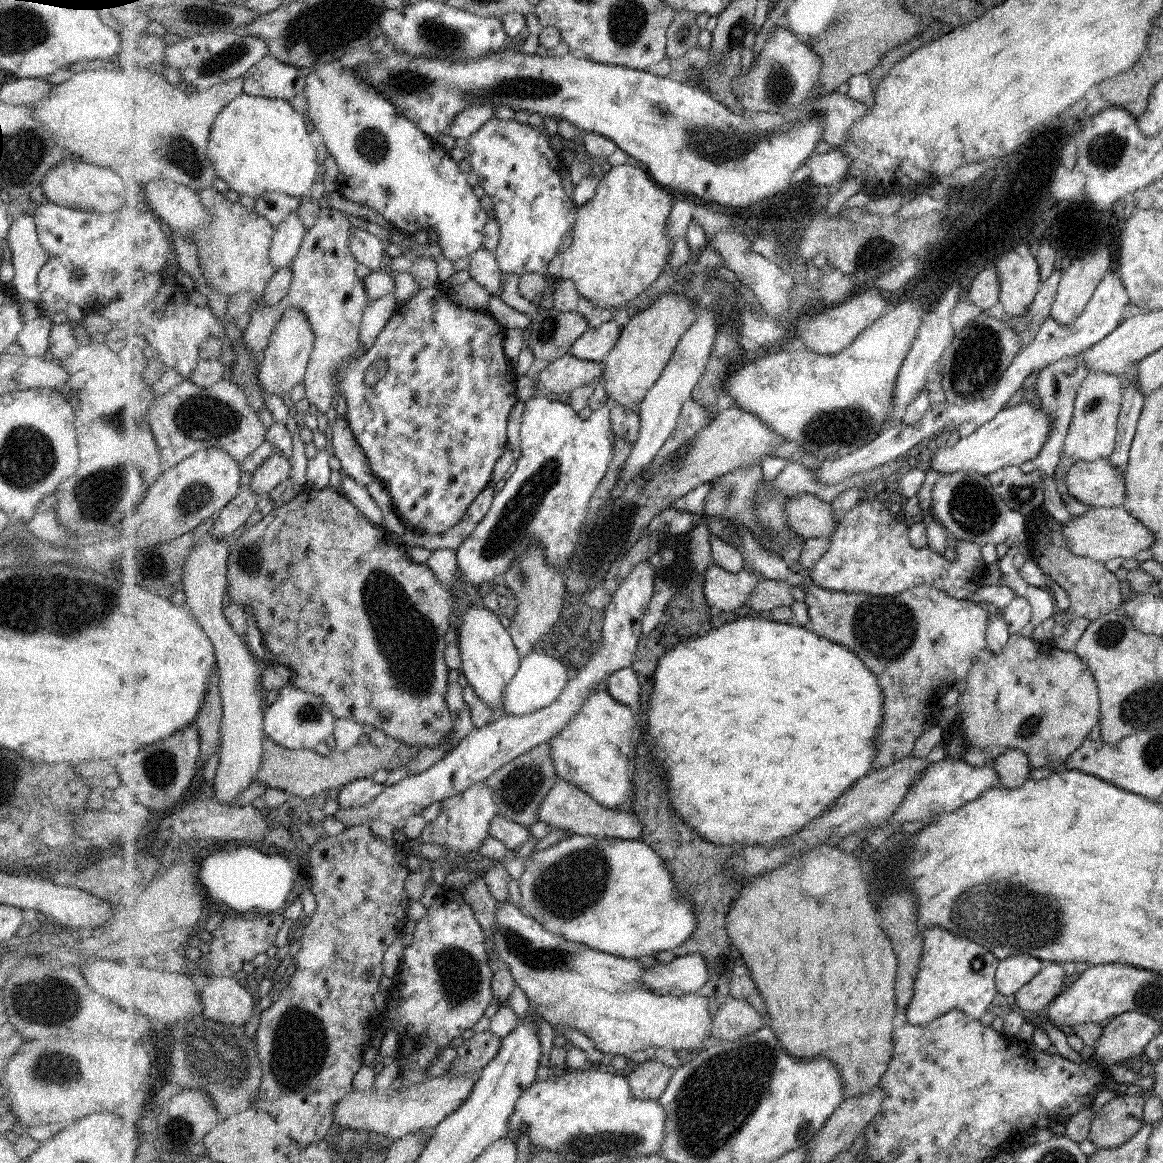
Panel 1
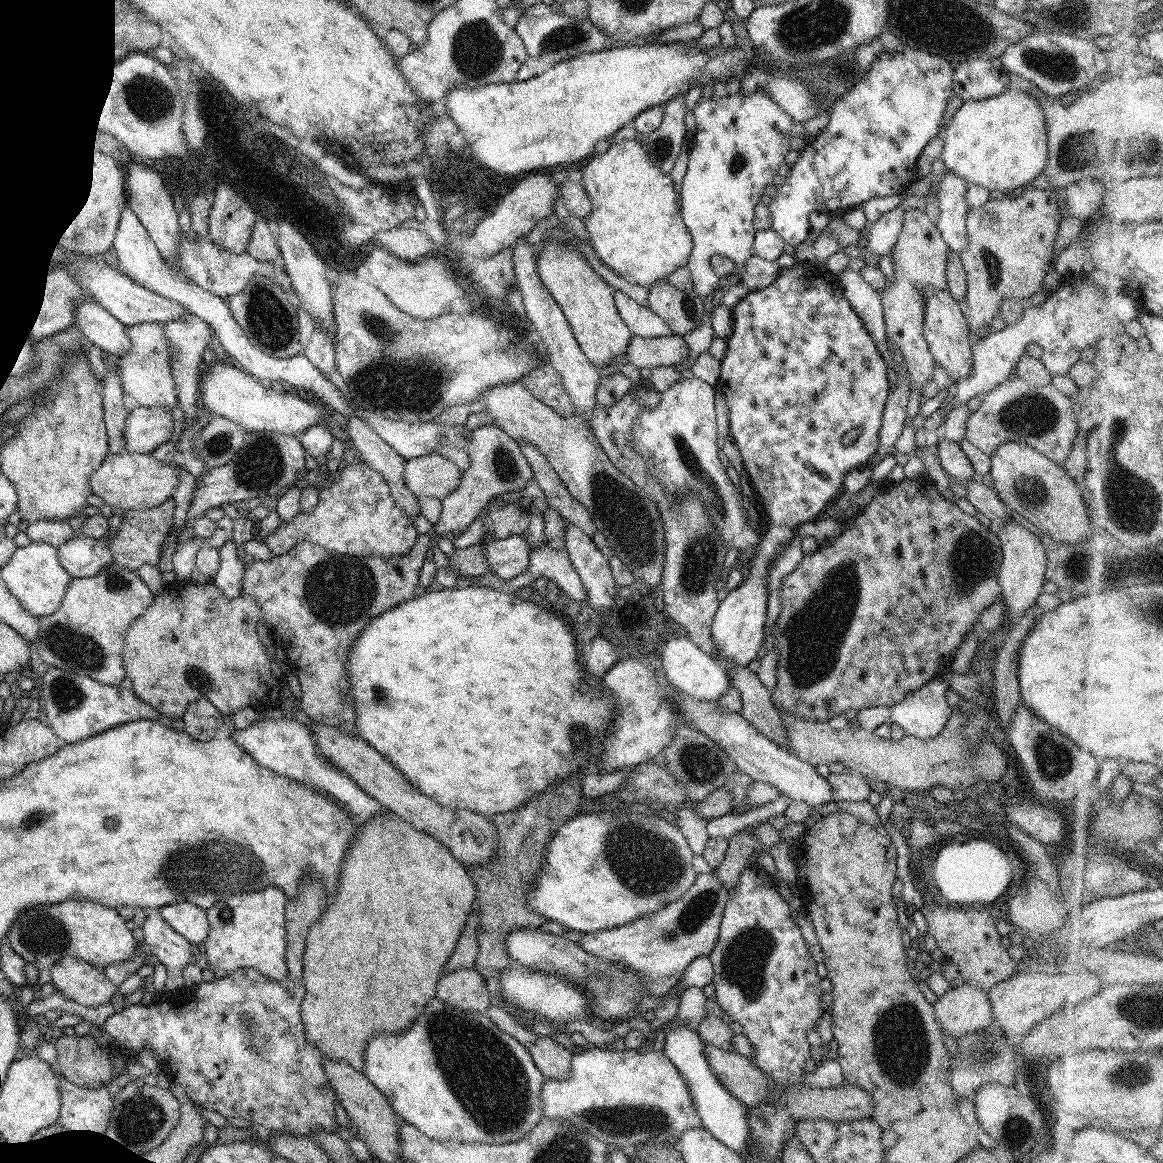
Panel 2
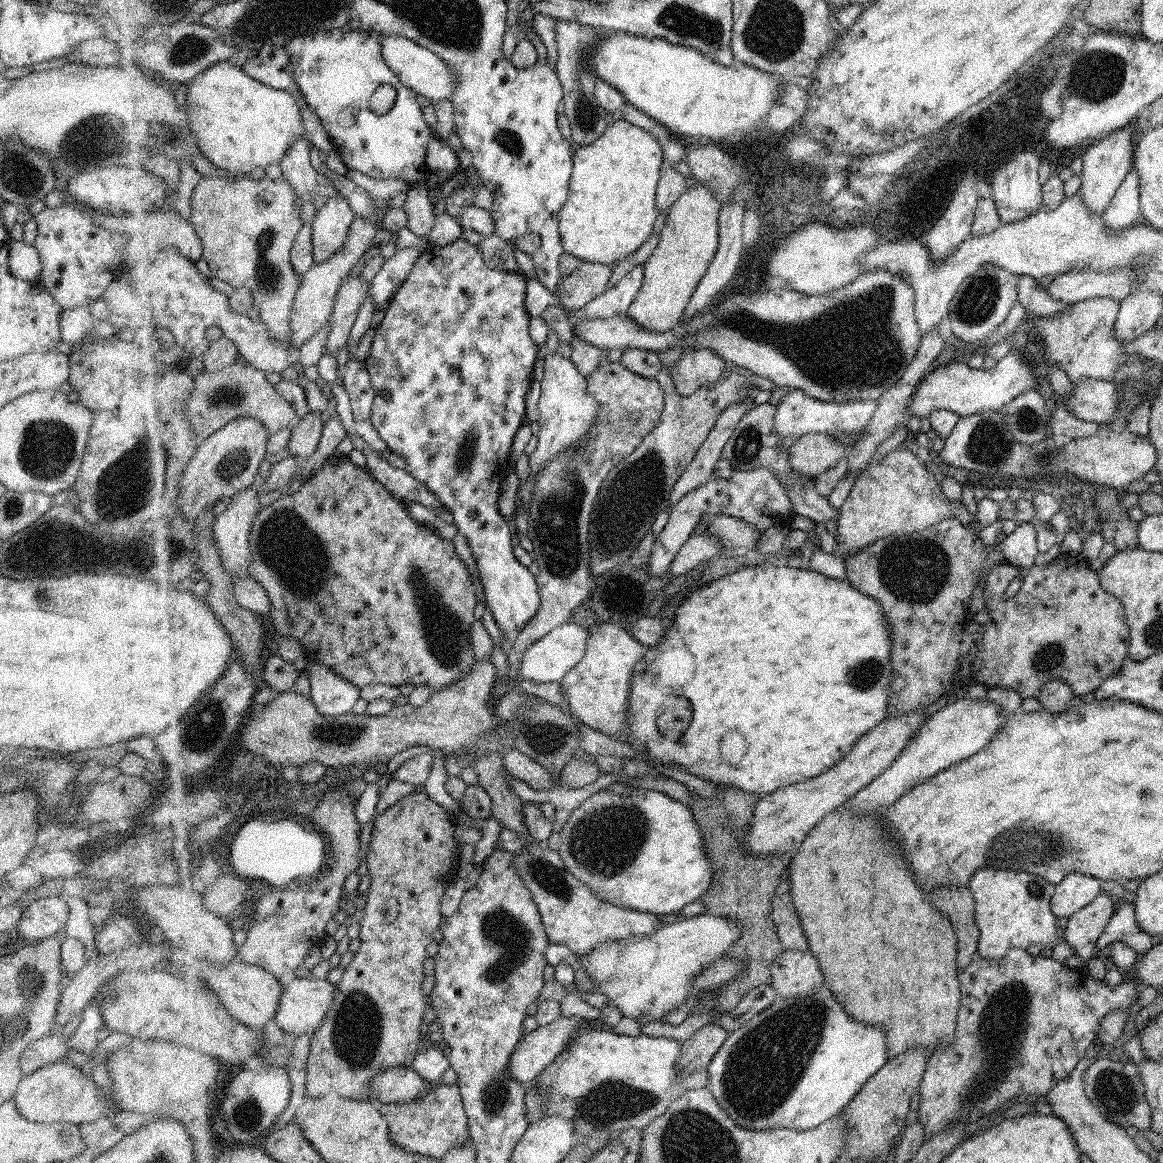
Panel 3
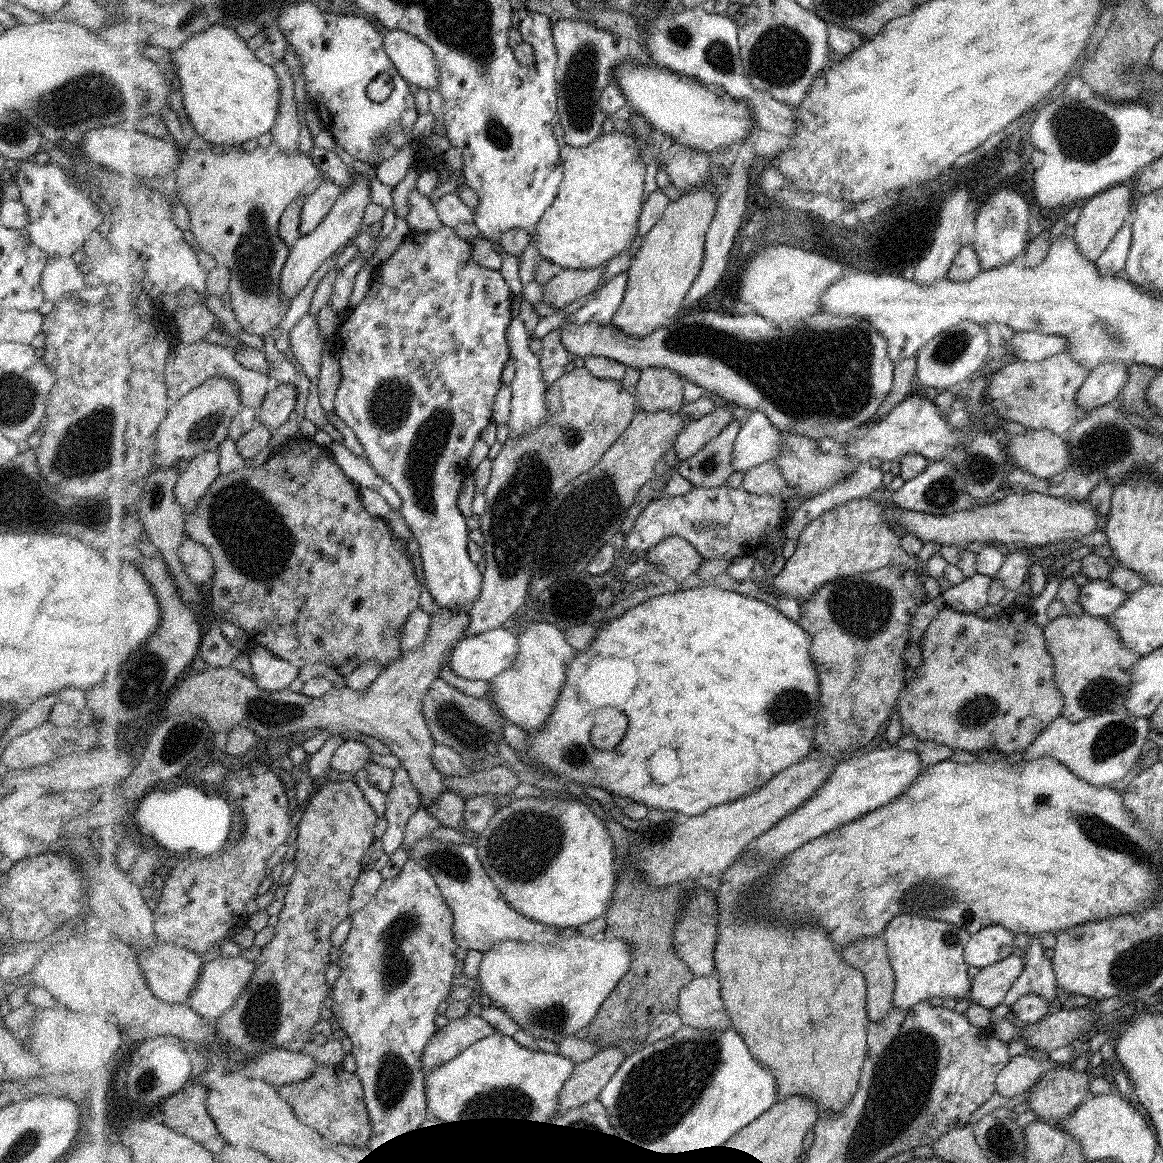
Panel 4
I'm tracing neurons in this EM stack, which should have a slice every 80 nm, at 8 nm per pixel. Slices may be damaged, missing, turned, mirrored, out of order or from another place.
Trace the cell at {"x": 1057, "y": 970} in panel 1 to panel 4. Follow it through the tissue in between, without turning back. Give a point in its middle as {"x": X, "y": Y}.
{"x": 991, "y": 986}

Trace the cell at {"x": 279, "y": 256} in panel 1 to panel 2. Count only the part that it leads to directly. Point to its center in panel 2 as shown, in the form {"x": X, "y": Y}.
{"x": 952, "y": 195}

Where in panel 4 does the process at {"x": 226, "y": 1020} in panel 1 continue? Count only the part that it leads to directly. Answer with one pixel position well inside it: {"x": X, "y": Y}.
{"x": 221, "y": 982}

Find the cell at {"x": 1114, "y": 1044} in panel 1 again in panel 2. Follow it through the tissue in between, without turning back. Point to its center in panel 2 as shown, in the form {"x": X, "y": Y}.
{"x": 80, "y": 982}

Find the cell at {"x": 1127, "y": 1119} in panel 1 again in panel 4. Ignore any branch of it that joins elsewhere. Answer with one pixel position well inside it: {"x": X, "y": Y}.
{"x": 1056, "y": 1094}

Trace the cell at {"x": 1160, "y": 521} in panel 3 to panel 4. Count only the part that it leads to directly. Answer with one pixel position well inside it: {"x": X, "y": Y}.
{"x": 1097, "y": 599}

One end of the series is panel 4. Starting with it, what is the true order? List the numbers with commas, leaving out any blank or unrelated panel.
4, 3, 2, 1

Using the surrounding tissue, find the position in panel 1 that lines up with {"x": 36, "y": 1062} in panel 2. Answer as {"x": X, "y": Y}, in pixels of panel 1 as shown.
{"x": 1157, "y": 1122}

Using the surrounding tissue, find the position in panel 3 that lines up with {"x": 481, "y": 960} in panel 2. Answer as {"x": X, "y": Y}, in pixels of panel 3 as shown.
{"x": 780, "y": 937}

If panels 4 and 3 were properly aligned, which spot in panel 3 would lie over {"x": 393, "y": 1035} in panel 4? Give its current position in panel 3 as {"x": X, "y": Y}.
{"x": 488, "y": 1043}

